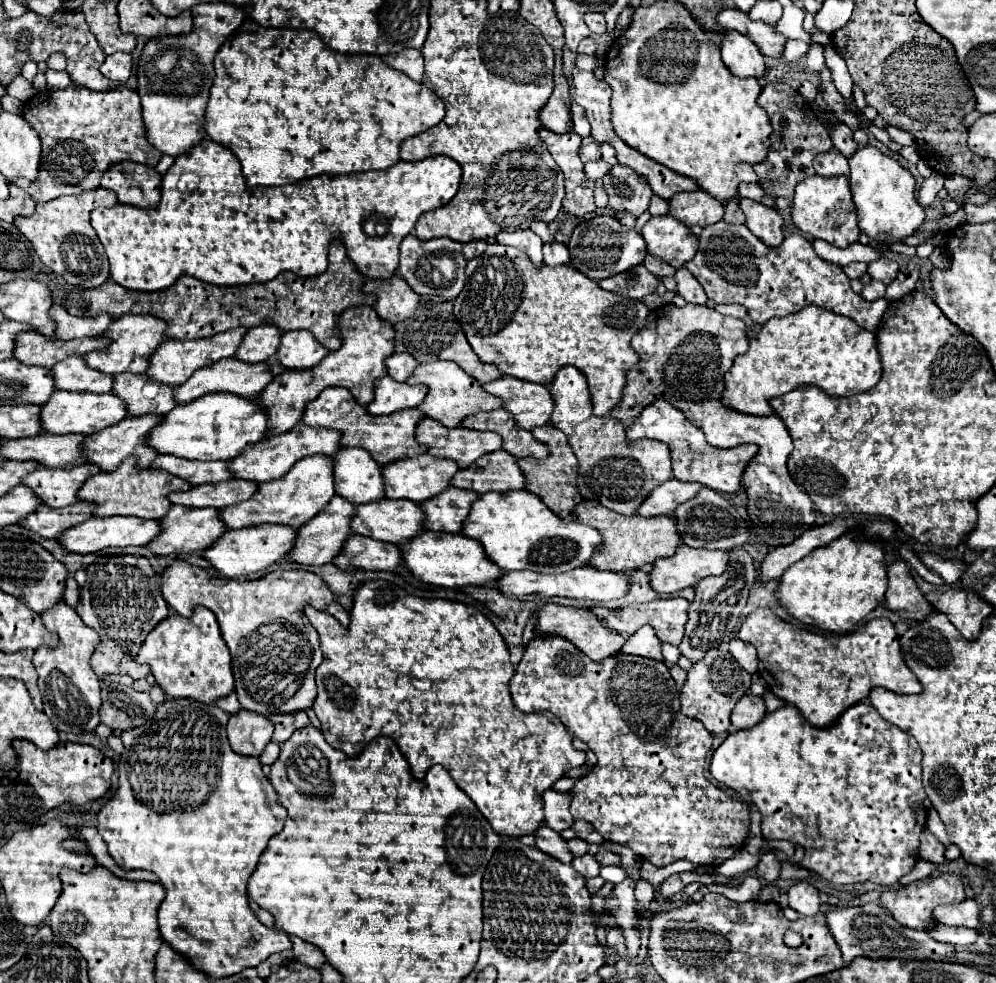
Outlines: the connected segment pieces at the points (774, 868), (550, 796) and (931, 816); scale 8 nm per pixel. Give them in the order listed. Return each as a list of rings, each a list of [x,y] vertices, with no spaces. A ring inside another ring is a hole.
[[[766,851],[760,855],[760,861],[756,865],[756,873],[760,879],[764,879],[766,883],[772,883],[778,879],[780,873],[780,861],[776,859],[776,855],[772,851]]]
[[[548,789],[542,795],[544,801],[544,823],[554,829],[554,831],[564,831],[568,827],[572,827],[574,819],[568,811],[570,807],[570,795],[568,793],[556,793],[552,789]]]
[[[928,809],[928,821],[926,821],[926,827],[928,827],[928,831],[930,831],[930,833],[932,833],[946,849],[952,845],[948,833],[946,833],[944,823],[942,823],[942,819],[938,817],[938,813],[936,813],[934,809]]]

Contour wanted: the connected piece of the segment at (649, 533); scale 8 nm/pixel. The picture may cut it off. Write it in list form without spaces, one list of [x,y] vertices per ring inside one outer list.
[[[590,499],[590,501],[582,501],[576,507],[576,517],[578,517],[580,523],[596,527],[604,535],[604,543],[600,545],[600,551],[596,551],[596,555],[592,555],[592,559],[588,561],[590,565],[596,565],[596,569],[634,571],[634,569],[640,569],[644,565],[654,563],[660,557],[674,555],[678,545],[682,543],[678,527],[676,527],[676,519],[672,515],[660,515],[660,517],[632,515],[632,517],[624,517],[624,515],[614,513],[608,507],[600,505],[596,499]]]

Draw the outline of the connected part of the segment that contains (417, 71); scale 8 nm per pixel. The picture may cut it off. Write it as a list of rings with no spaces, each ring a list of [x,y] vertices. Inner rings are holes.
[[[404,49],[400,53],[392,53],[392,55],[384,55],[382,57],[390,67],[406,73],[410,79],[420,81],[422,73],[424,73],[424,59],[422,59],[422,51],[420,49]]]

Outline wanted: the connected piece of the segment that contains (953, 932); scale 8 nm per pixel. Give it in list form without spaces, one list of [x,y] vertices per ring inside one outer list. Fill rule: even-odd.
[[[938,925],[936,927],[928,927],[928,933],[942,943],[952,943],[952,945],[972,945],[976,943],[976,939],[980,937],[978,929],[968,929],[968,927],[946,927],[946,925]]]

